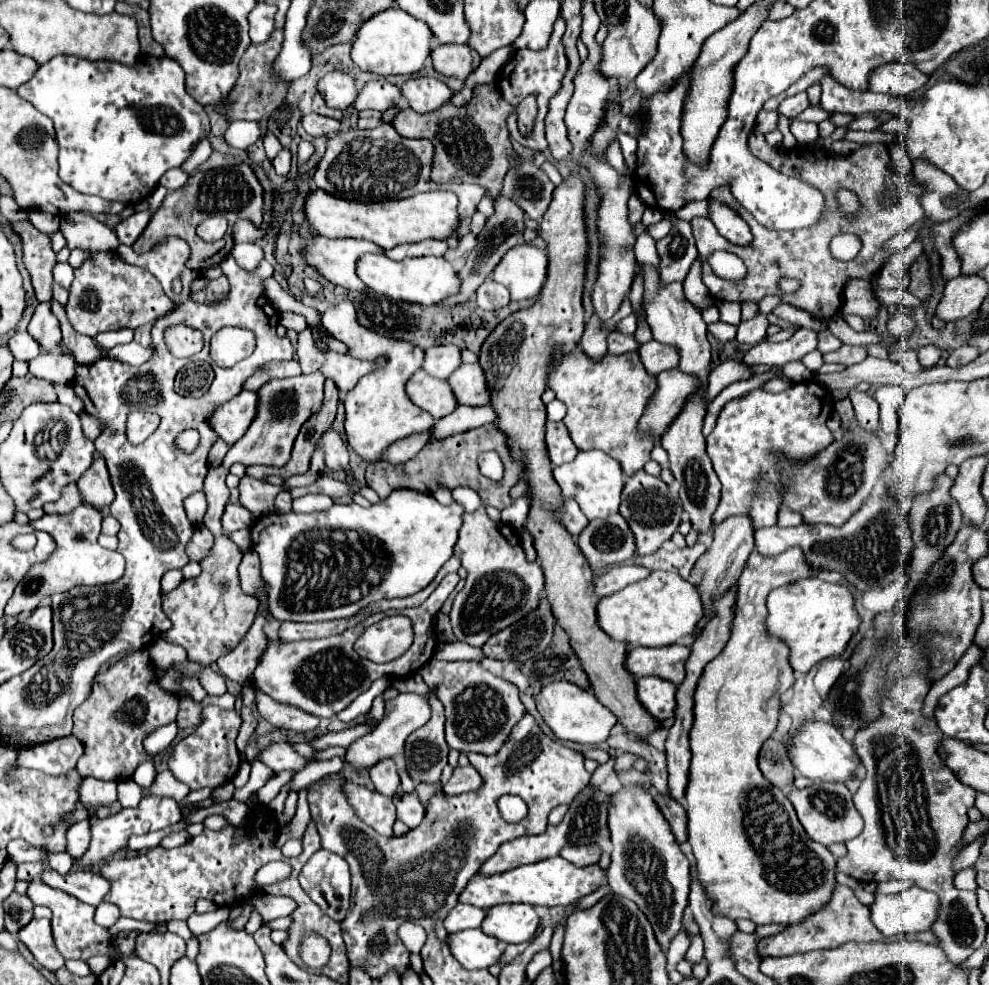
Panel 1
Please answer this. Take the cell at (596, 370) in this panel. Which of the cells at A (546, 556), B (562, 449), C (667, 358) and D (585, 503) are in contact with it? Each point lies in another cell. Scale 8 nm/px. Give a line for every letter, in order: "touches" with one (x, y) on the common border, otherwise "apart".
A: touches (551, 359)
B: touches (570, 436)
C: touches (644, 366)
D: touches (609, 455)

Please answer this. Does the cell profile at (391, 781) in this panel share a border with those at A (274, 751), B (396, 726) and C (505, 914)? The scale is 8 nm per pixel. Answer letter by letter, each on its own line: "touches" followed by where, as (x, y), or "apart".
A: apart
B: touches (381, 760)
C: apart

